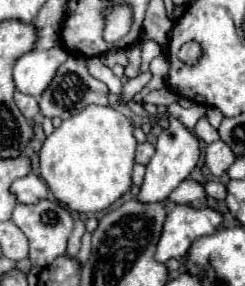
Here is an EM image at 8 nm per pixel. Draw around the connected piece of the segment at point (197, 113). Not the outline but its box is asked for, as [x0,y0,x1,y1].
[168,103,206,129]

